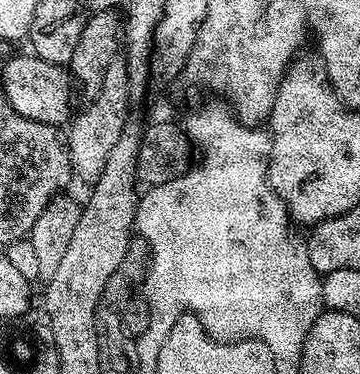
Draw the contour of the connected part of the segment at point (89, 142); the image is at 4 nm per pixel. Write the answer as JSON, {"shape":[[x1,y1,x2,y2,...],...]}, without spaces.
{"shape":[[116,58,107,66,107,74,103,74,103,86,99,94,86,103,89,105,78,116,76,113,72,117,67,128,71,166,78,181,86,180,86,185,92,186,99,174,103,174,103,162,107,162,107,154,111,154,115,142,119,142,119,134,126,126,125,115,129,112,129,103,131,97,127,66,124,59]]}

